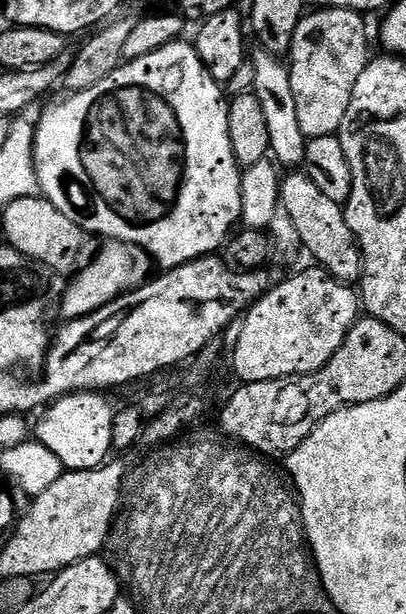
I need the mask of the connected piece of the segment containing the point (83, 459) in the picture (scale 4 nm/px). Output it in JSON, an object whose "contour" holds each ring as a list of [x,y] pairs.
{"contour":[[[101,391],[69,393],[52,402],[45,417],[45,434],[39,440],[59,455],[66,470],[99,469],[110,460],[115,449],[115,408]]]}

